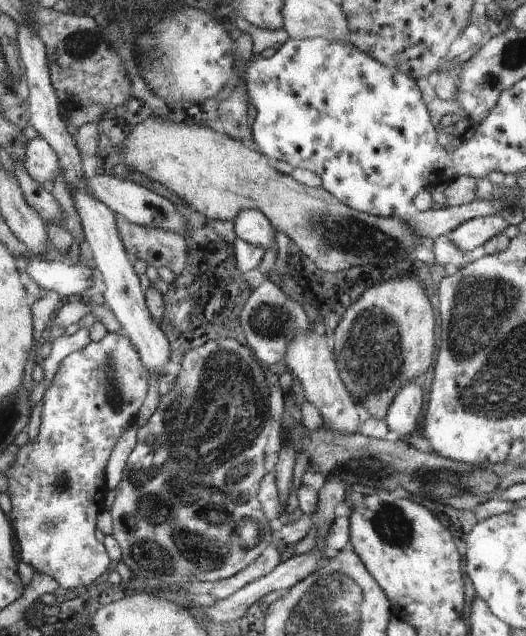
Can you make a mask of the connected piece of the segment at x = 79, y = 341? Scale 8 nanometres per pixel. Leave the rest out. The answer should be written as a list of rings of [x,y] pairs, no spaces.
[[[82,326],[73,333],[67,333],[55,338],[52,344],[47,347],[42,367],[44,370],[43,382],[47,388],[51,385],[62,360],[69,354],[84,348],[91,341],[88,329],[88,327]]]

